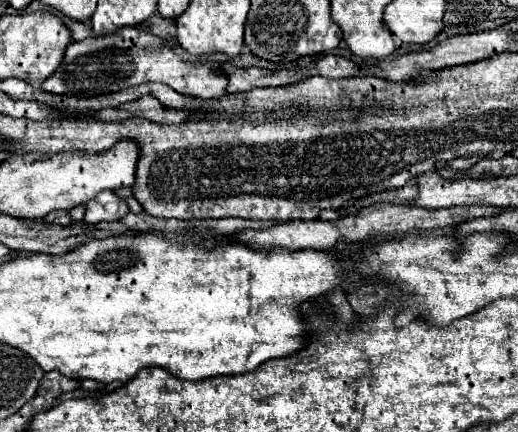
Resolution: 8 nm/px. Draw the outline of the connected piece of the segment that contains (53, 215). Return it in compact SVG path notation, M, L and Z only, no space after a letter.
M56 210L56 212L50 212L44 220L46 220L48 224L62 224L62 226L72 224L72 216L70 216L68 210Z

